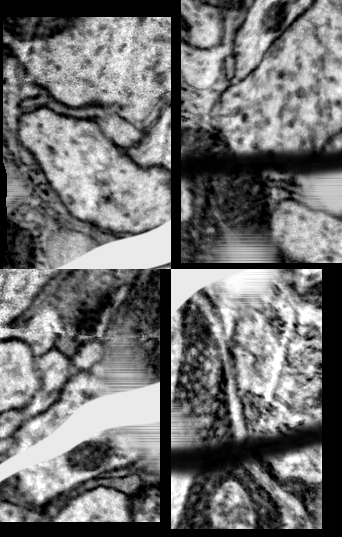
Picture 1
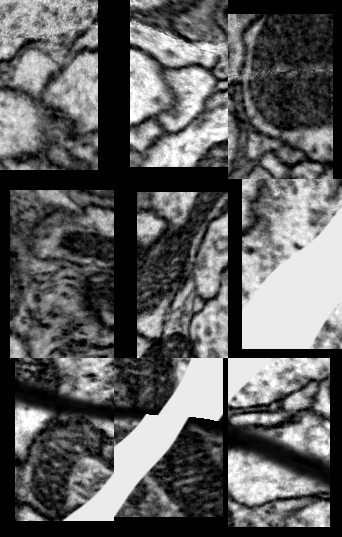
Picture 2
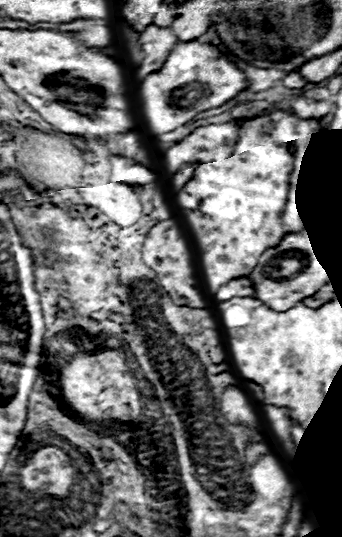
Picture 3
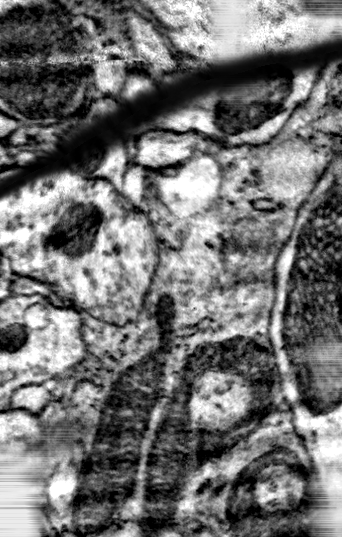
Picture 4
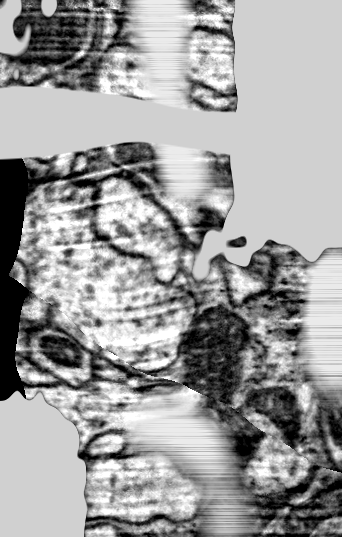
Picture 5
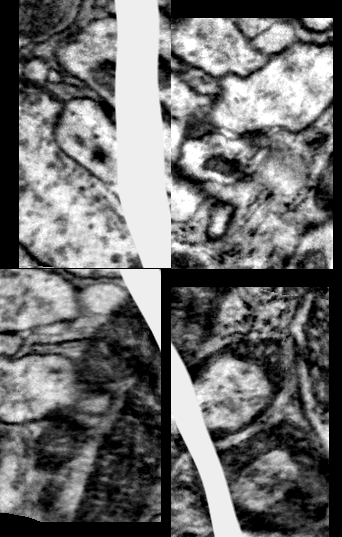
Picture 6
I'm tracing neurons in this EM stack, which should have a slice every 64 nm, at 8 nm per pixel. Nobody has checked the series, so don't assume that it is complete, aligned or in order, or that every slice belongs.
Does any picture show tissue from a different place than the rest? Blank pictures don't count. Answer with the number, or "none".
none

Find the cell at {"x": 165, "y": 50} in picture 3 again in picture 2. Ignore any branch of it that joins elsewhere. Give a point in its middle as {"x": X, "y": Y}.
{"x": 189, "y": 87}

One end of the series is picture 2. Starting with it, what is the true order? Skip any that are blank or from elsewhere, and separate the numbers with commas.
2, 5, 6, 1, 3, 4

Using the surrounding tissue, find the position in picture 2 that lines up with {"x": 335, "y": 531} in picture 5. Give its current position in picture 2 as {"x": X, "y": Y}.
{"x": 85, "y": 472}

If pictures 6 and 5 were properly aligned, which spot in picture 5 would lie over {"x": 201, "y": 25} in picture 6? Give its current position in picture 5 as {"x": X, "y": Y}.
{"x": 193, "y": 41}

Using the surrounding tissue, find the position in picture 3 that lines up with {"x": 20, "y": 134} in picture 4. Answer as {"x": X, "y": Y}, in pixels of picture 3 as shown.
{"x": 297, "y": 76}

